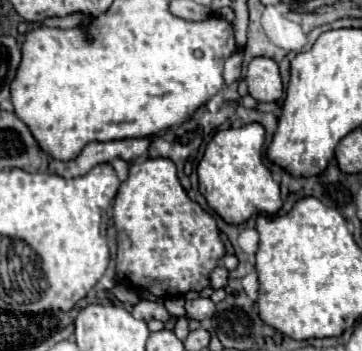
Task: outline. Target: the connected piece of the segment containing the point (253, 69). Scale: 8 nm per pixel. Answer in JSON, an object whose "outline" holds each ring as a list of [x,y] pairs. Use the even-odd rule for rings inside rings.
{"outline":[[[254,58],[246,70],[248,92],[258,102],[276,102],[282,96],[278,64],[270,58]]]}

